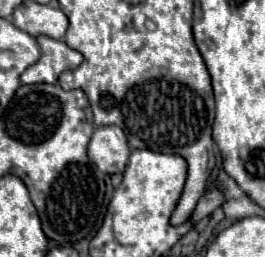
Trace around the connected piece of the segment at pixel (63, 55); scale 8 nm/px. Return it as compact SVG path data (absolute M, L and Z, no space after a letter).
M37 36L37 42L41 48L41 58L23 72L21 76L23 84L39 84L39 82L57 84L61 72L75 70L83 62L83 56L77 50L69 48L63 40Z

